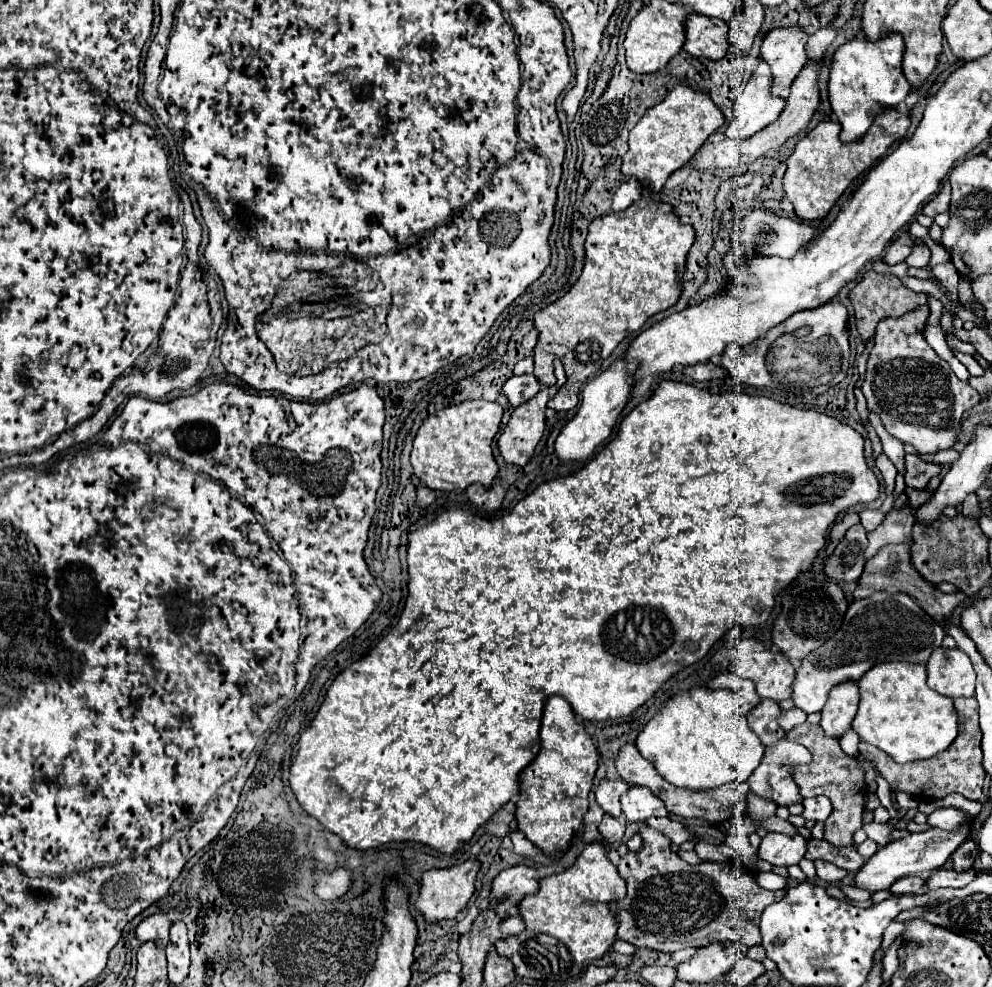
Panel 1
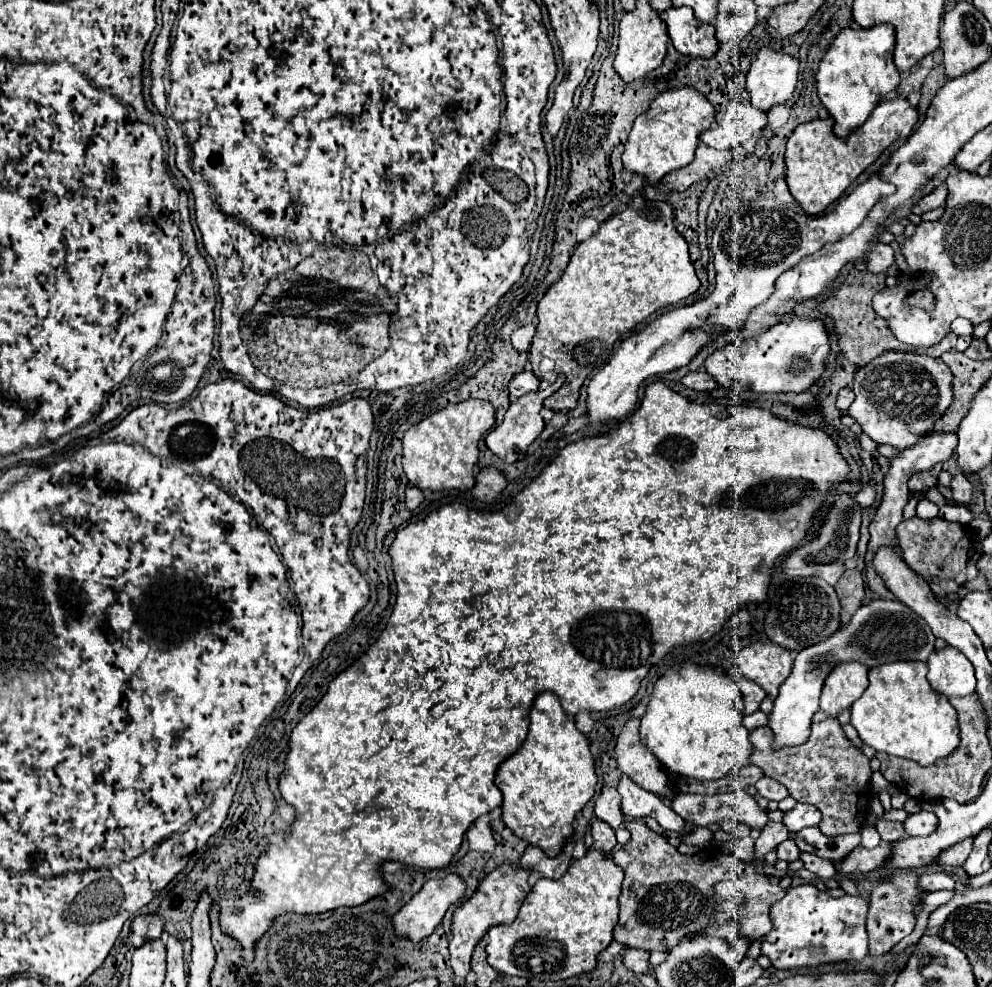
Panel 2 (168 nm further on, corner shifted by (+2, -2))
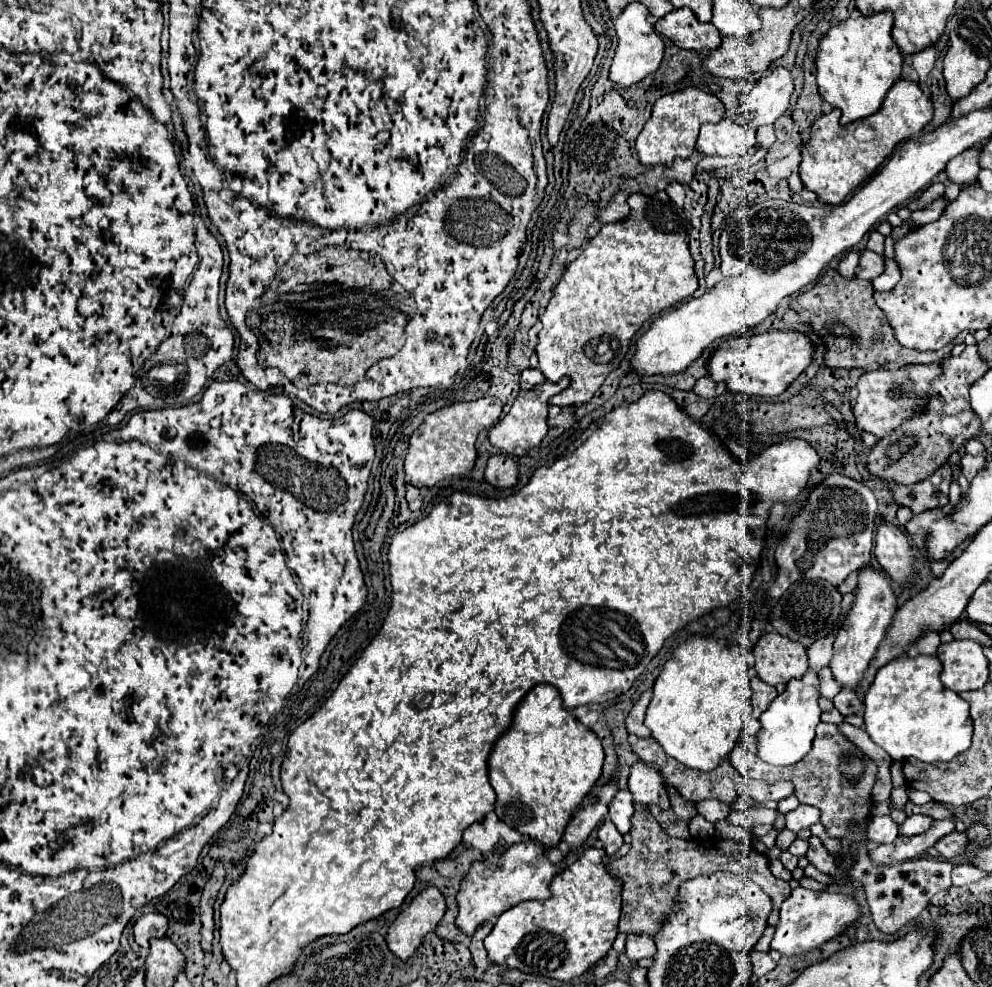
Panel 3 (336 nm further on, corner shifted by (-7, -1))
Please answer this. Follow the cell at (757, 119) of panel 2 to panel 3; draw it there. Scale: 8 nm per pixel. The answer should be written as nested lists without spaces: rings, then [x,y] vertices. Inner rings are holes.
[[[723,118],[717,124],[703,124],[697,152],[703,156],[743,156],[755,148],[755,130]]]

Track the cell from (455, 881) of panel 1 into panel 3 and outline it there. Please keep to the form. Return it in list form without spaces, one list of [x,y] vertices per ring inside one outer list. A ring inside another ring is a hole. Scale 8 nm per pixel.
[[[435,886],[421,890],[413,898],[409,908],[397,916],[387,932],[385,940],[391,954],[403,962],[411,958],[423,936],[435,930],[435,926],[443,918],[445,908],[445,896]]]

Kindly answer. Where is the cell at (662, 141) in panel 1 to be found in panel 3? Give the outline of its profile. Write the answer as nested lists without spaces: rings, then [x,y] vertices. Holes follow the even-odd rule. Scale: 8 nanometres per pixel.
[[[685,88],[685,90],[661,96],[653,106],[649,122],[645,124],[643,132],[637,136],[637,154],[641,164],[669,166],[677,156],[689,158],[691,152],[695,150],[699,126],[705,122],[719,122],[723,114],[725,114],[723,102],[717,96],[707,94],[699,88]]]

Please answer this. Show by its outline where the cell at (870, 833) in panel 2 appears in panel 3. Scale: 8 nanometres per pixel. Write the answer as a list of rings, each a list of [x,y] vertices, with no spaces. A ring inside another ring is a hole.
[[[873,816],[869,820],[867,838],[877,844],[891,844],[899,836],[899,826],[891,816]]]

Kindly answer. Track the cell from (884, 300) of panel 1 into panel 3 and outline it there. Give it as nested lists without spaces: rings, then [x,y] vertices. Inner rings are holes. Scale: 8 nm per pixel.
[[[829,268],[819,276],[817,284],[791,300],[791,310],[797,312],[803,324],[809,324],[811,330],[823,338],[825,342],[825,366],[829,368],[871,368],[875,364],[929,364],[941,362],[945,356],[950,356],[953,346],[964,342],[968,331],[961,332],[953,342],[939,350],[917,352],[907,350],[893,336],[893,328],[889,328],[889,320],[881,308],[877,308],[873,300],[873,286],[869,280],[859,278],[843,278],[837,270]]]

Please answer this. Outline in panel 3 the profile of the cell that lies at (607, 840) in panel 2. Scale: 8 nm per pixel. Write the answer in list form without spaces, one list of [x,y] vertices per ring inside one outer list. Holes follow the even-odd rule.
[[[605,820],[599,826],[597,836],[603,842],[603,850],[607,852],[607,856],[613,856],[623,846],[623,836],[617,832],[617,828],[613,828],[613,822],[611,820]]]

